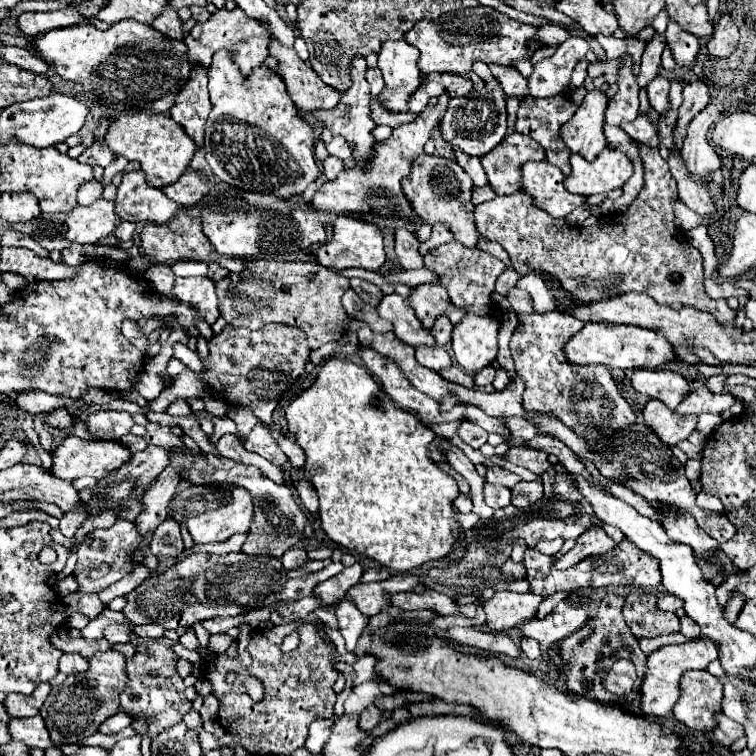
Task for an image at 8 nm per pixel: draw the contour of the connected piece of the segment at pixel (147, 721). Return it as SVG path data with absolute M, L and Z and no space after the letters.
M149 639L137 647L137 655L127 659L125 673L129 677L123 693L121 693L121 711L133 717L131 727L147 735L149 739L157 737L157 733L165 731L169 725L175 725L183 719L187 711L191 711L191 701L185 697L185 685L179 673L175 671L177 655L171 645L163 639Z

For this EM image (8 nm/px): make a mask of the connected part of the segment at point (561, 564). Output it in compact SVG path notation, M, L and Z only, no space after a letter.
M591 527L577 539L577 543L571 551L567 551L559 561L553 563L553 569L575 567L579 561L583 561L587 557L605 555L613 547L615 547L615 541L611 537L607 537L605 531L601 531L599 527Z

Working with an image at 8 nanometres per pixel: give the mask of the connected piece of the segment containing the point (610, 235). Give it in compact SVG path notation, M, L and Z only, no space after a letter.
M637 141L639 157L643 163L645 179L643 189L633 201L633 205L625 213L611 213L601 215L599 221L593 227L575 227L567 225L565 219L553 219L545 211L529 205L527 207L527 193L513 193L505 197L495 197L491 201L485 201L475 207L475 225L481 237L487 241L497 241L511 259L513 269L519 277L525 277L527 273L535 273L539 277L553 277L553 281L561 283L561 289L573 299L575 305L591 305L609 297L617 297L629 291L647 293L657 303L673 305L673 301L681 303L683 307L693 307L699 311L707 311L719 321L729 321L729 317L735 317L737 313L729 309L725 300L713 300L703 289L703 259L701 253L687 241L685 233L673 223L675 211L673 203L679 199L675 179L669 173L669 165L655 147L643 145Z

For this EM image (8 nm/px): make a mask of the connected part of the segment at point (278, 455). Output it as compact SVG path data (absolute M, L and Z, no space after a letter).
M261 423L255 425L253 431L249 433L247 443L245 443L245 449L247 451L253 451L253 453L257 453L261 457L265 457L267 461L271 461L277 467L283 467L287 463L287 455L279 449L277 441L269 435L267 427L261 425Z

